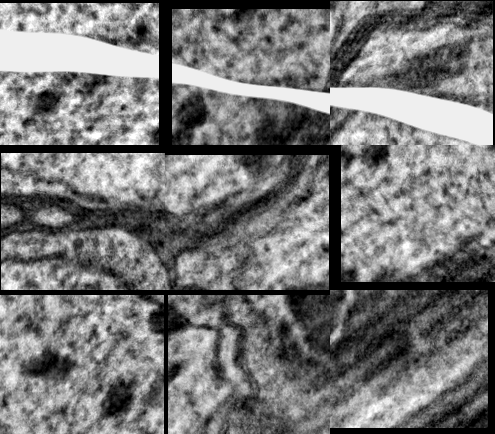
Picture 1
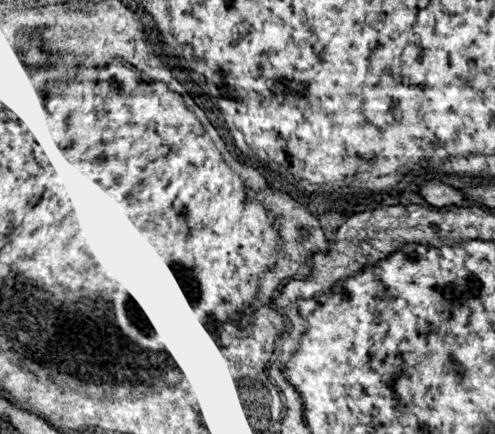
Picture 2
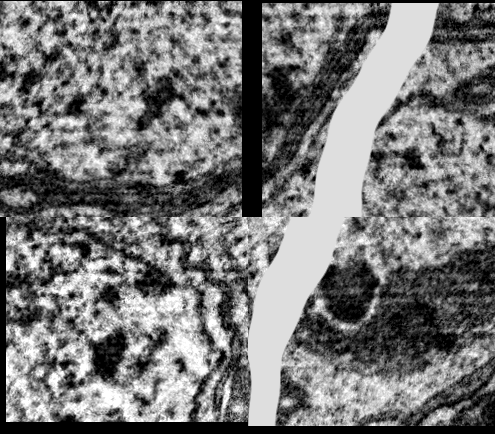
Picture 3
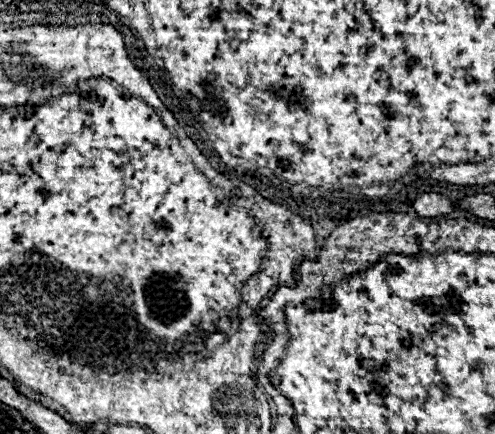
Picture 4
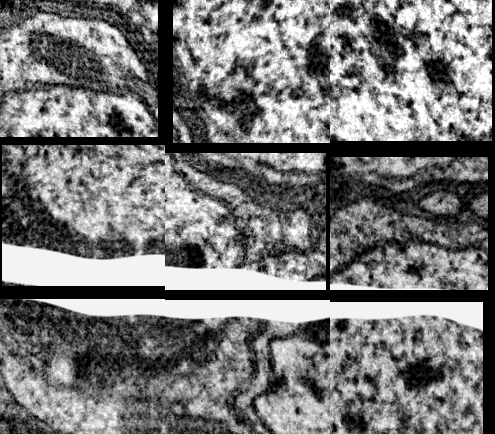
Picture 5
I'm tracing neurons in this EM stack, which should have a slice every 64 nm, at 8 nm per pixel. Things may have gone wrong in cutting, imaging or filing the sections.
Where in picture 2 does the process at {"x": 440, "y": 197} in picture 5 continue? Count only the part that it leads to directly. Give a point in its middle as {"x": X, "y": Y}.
{"x": 435, "y": 193}

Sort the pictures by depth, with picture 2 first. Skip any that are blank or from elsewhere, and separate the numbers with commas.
2, 4, 3, 1, 5

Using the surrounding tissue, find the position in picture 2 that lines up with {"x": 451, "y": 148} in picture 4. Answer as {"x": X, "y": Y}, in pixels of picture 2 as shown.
{"x": 460, "y": 142}

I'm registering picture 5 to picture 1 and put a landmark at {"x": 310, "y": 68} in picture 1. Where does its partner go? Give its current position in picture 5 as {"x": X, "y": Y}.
{"x": 199, "y": 57}

